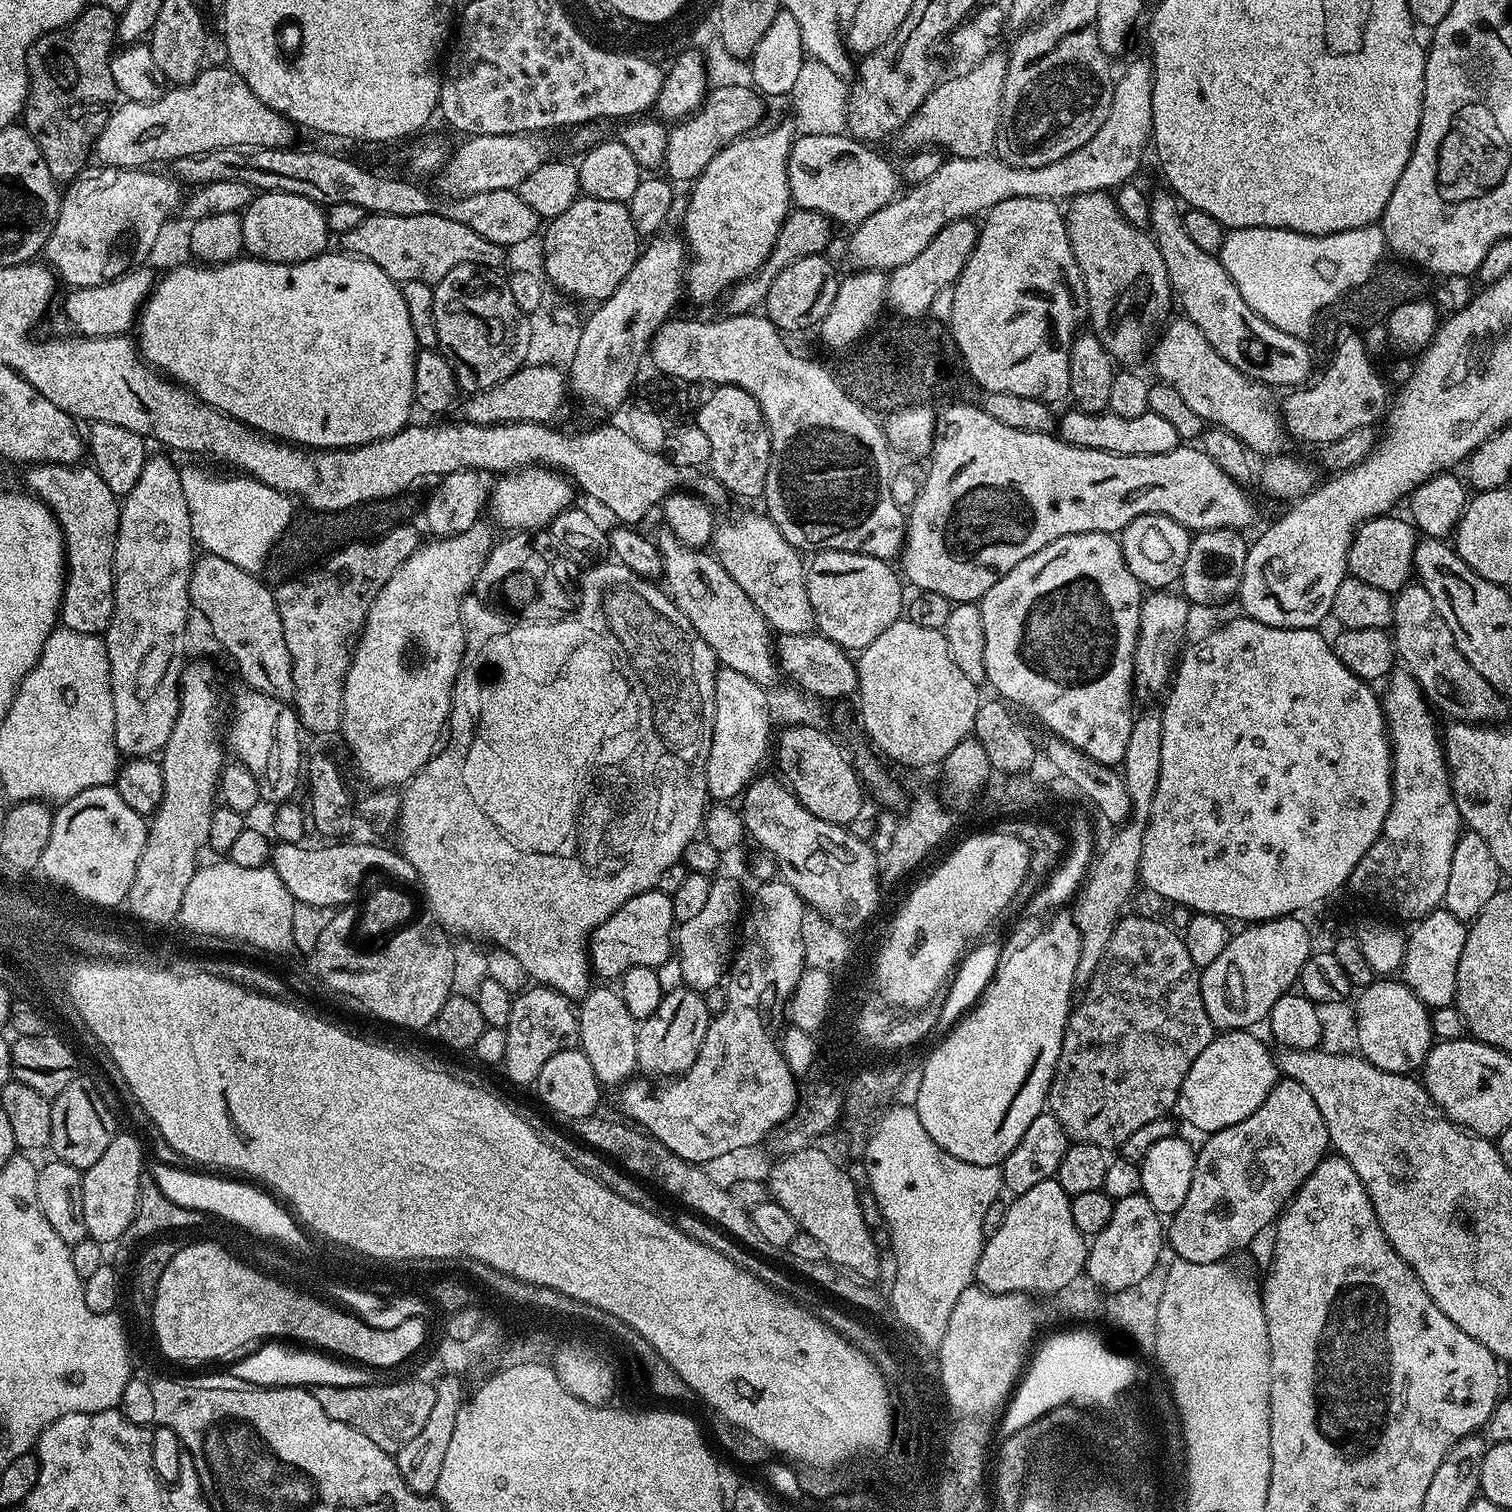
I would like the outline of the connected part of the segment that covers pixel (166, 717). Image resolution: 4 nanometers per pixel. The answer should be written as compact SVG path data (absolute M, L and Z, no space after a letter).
M149 455L127 494L120 500L120 521L114 550L114 606L102 639L110 662L114 698L114 738L121 757L159 753L174 730L180 709L180 676L184 673L184 639L188 636L188 583L194 563L190 510L182 494L180 468L164 456Z

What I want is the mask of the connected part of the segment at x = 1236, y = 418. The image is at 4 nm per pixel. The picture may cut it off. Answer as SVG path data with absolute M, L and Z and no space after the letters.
M1183 318L1174 320L1163 329L1164 334L1162 332L1159 335L1152 350L1154 370L1158 374L1159 383L1169 384L1171 388L1178 390L1178 395L1184 399L1186 406L1190 406L1190 410L1194 410L1194 414L1198 414L1198 418L1238 437L1249 453L1261 452L1261 457L1264 458L1283 453L1287 449L1284 447L1290 444L1290 440L1278 419L1278 400L1272 397L1273 389L1258 380L1252 380L1236 367L1231 366L1230 362L1226 362L1189 320Z

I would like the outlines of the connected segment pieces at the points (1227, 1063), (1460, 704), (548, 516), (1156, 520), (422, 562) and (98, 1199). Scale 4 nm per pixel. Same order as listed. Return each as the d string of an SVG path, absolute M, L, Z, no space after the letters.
M1252 1030L1221 1031L1213 1035L1210 1046L1194 1058L1194 1066L1190 1066L1182 1082L1175 1106L1175 1111L1180 1112L1190 1127L1203 1134L1218 1132L1248 1118L1270 1094L1278 1081L1276 1061L1256 1034Z
M1409 582L1405 588L1395 593L1390 631L1396 642L1396 655L1402 664L1404 660L1403 667L1420 683L1421 692L1437 709L1440 707L1442 711L1452 716L1450 718L1459 718L1477 726L1492 726L1509 719L1507 717L1509 701L1496 692L1494 686L1490 686L1490 682L1486 682L1486 678L1482 678L1482 674L1478 674L1478 670L1474 670L1470 662L1466 662L1462 650L1458 650L1454 642L1454 634L1450 634L1450 626L1446 626L1446 618L1438 614L1438 606L1434 606L1434 598L1430 598L1426 586L1422 586L1419 582Z
M529 466L501 475L490 492L492 516L504 530L544 530L562 510L573 507L574 485L559 471L543 466Z
M1140 515L1118 534L1120 549L1130 574L1150 590L1164 590L1181 579L1188 558L1191 531L1166 515Z
M484 522L456 536L442 536L421 543L377 594L363 629L355 641L344 679L344 705L339 735L344 736L356 763L356 772L373 789L403 786L417 776L441 743L440 731L450 720L452 690L464 663L463 620L460 607L475 589L476 579L492 549L494 535Z
M124 1130L117 1131L116 1137L110 1146L106 1146L102 1158L98 1158L94 1166L83 1169L82 1211L86 1218L89 1240L101 1246L112 1246L122 1238L130 1222L134 1221L138 1206L139 1178L144 1171L144 1148L138 1137Z

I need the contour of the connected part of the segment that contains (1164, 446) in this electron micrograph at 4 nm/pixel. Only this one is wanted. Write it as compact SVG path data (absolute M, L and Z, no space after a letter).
M1071 410L1065 416L1059 417L1058 435L1067 444L1113 452L1119 456L1166 454L1170 450L1181 447L1182 444L1178 430L1174 430L1174 426L1166 422L1166 418L1158 418L1158 414L1153 412L1142 414L1142 418L1118 418L1110 411L1101 412L1099 415L1088 415Z

